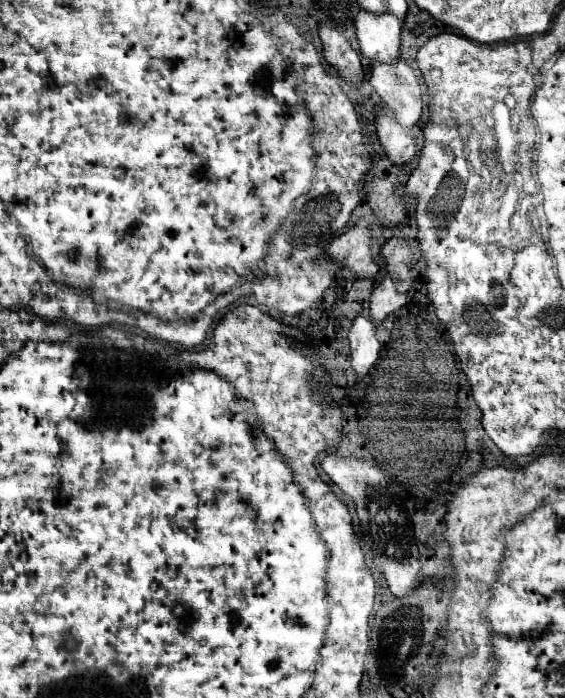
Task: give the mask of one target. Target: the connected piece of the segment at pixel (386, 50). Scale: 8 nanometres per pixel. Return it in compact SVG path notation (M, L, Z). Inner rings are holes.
M359 11L353 17L361 53L371 61L395 63L399 59L401 19L391 13Z

